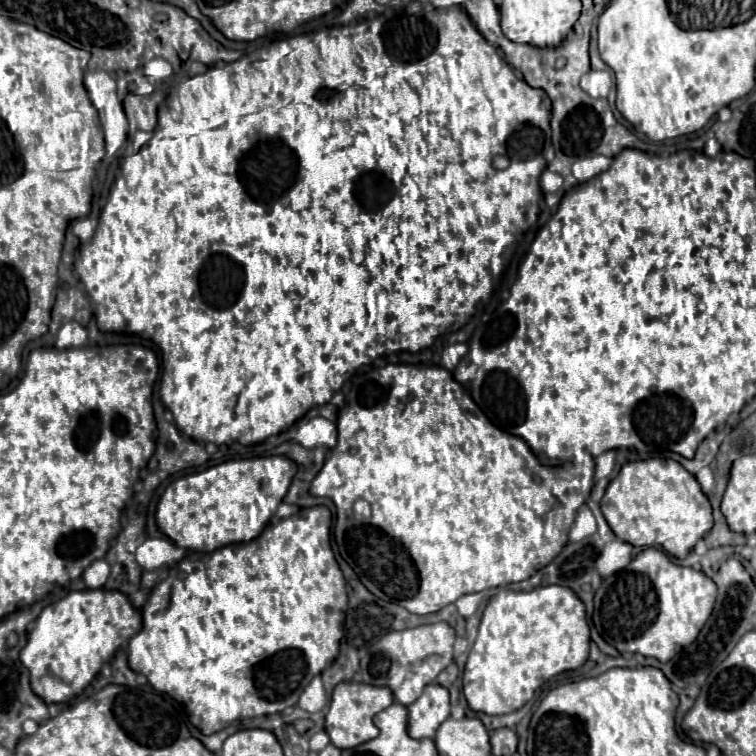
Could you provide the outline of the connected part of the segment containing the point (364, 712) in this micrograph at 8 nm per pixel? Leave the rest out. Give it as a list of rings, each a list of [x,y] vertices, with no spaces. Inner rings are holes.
[[[341,683],[335,687],[329,711],[325,715],[325,731],[331,737],[331,743],[337,749],[351,749],[357,747],[373,737],[377,737],[379,729],[373,725],[373,717],[387,709],[393,703],[393,693],[387,687],[371,687],[371,685],[357,685],[357,683]]]

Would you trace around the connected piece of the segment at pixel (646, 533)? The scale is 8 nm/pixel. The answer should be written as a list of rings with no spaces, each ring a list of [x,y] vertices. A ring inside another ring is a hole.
[[[647,459],[647,461],[633,461],[623,465],[623,469],[609,483],[601,499],[601,511],[619,539],[631,543],[633,547],[651,547],[651,545],[663,547],[663,551],[667,551],[677,559],[687,557],[687,553],[695,547],[695,543],[703,539],[713,527],[711,505],[703,495],[697,479],[673,459]]]

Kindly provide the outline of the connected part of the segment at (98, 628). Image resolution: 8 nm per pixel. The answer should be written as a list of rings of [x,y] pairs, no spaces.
[[[73,591],[61,601],[45,607],[29,633],[27,645],[21,649],[21,663],[31,673],[31,689],[47,705],[69,703],[79,697],[85,687],[101,671],[119,645],[141,629],[141,613],[131,605],[129,597],[119,591]]]

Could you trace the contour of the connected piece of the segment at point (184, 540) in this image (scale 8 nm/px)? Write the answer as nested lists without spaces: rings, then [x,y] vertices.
[[[277,455],[227,461],[201,473],[179,477],[159,499],[157,529],[177,547],[197,551],[221,549],[221,545],[233,545],[233,541],[251,541],[275,515],[295,471],[293,461]]]

